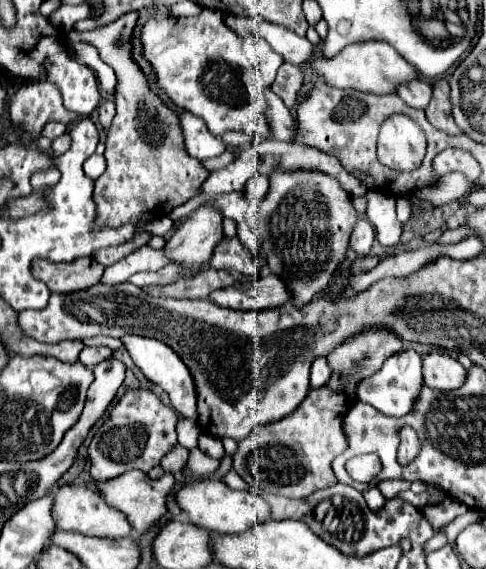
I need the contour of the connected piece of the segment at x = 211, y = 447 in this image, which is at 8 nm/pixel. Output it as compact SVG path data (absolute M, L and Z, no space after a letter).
M201 434L201 436L199 436L199 448L201 448L205 454L215 456L217 460L225 454L221 440L219 440L219 438L213 438L213 436L207 436L207 434Z

